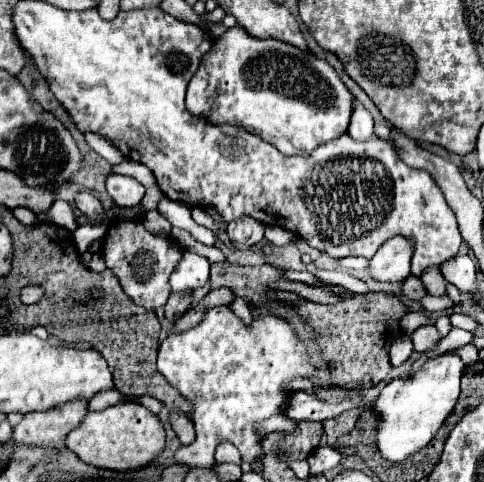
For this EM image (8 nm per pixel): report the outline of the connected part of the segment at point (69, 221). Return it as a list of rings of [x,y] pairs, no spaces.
[[[64,199],[54,201],[54,205],[50,207],[50,217],[52,217],[52,221],[54,221],[58,227],[62,227],[62,229],[68,229],[68,231],[76,231],[76,229],[78,229],[76,215],[74,215],[70,203],[64,201]]]

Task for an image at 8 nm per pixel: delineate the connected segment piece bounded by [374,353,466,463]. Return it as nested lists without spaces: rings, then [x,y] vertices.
[[[444,353],[426,361],[414,379],[394,379],[390,385],[382,387],[382,393],[374,403],[374,411],[382,415],[382,425],[376,431],[376,443],[384,459],[400,463],[430,443],[458,401],[460,379],[464,373],[466,365],[460,357],[456,353]]]

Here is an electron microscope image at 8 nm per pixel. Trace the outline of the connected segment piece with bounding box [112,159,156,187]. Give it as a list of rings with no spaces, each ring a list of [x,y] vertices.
[[[125,159],[119,165],[112,166],[112,169],[115,174],[128,175],[138,179],[144,187],[152,187],[152,185],[156,185],[156,179],[154,179],[152,171],[150,171],[146,165],[132,161],[132,159]]]

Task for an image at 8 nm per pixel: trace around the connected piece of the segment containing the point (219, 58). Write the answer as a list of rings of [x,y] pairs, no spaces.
[[[236,25],[220,39],[214,39],[212,51],[204,55],[198,73],[188,85],[186,107],[190,109],[190,113],[200,115],[210,123],[240,125],[246,131],[256,133],[264,141],[272,143],[280,153],[284,151],[284,155],[300,155],[348,131],[352,93],[344,87],[336,71],[324,59],[318,59],[310,51],[302,51],[278,39],[250,37],[244,27]]]

